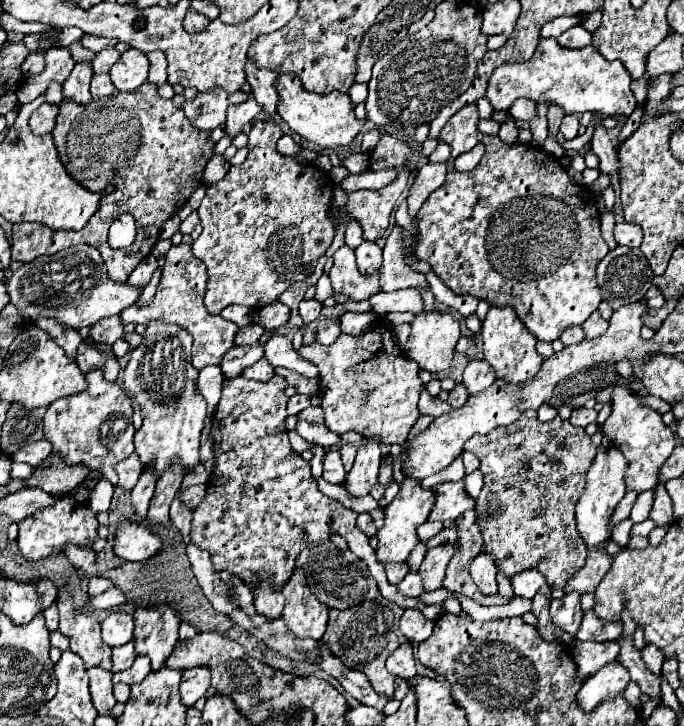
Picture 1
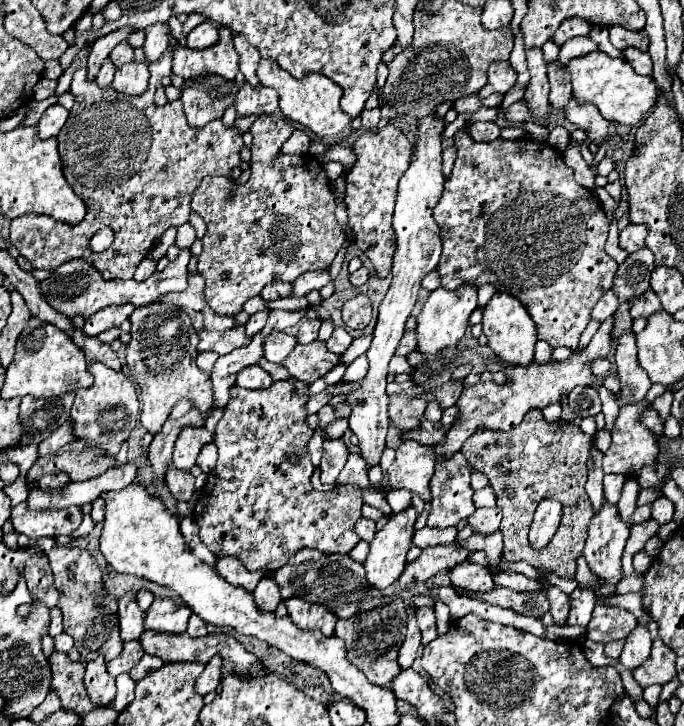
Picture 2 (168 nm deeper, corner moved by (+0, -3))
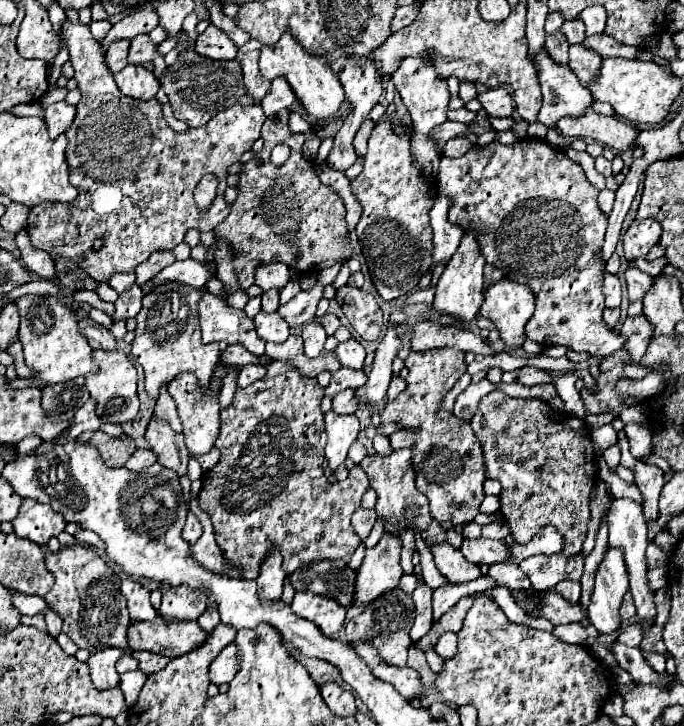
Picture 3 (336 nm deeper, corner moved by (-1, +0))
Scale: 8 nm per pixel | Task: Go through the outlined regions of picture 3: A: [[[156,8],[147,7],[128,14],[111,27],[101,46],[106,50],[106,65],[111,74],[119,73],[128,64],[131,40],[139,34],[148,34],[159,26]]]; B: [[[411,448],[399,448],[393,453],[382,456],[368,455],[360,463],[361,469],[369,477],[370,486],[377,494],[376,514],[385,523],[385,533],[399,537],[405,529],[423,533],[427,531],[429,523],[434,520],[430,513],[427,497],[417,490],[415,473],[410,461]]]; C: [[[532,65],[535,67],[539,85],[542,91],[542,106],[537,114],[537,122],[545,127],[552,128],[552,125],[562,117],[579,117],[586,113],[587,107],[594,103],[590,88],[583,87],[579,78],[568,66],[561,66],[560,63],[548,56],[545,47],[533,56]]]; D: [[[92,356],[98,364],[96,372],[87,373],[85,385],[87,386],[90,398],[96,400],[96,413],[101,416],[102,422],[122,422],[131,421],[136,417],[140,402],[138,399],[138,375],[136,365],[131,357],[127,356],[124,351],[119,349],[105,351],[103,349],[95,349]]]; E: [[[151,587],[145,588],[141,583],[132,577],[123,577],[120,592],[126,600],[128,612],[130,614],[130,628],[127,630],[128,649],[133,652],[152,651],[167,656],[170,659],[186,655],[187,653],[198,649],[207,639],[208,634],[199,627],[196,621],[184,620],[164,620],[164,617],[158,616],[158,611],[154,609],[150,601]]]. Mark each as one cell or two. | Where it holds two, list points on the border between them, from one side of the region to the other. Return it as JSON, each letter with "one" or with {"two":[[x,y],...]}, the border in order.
{"A":{"two":[[130,40],[115,40],[105,49]]},"B":"one","C":"one","D":"one","E":{"two":[[158,616],[153,621],[131,620]]}}

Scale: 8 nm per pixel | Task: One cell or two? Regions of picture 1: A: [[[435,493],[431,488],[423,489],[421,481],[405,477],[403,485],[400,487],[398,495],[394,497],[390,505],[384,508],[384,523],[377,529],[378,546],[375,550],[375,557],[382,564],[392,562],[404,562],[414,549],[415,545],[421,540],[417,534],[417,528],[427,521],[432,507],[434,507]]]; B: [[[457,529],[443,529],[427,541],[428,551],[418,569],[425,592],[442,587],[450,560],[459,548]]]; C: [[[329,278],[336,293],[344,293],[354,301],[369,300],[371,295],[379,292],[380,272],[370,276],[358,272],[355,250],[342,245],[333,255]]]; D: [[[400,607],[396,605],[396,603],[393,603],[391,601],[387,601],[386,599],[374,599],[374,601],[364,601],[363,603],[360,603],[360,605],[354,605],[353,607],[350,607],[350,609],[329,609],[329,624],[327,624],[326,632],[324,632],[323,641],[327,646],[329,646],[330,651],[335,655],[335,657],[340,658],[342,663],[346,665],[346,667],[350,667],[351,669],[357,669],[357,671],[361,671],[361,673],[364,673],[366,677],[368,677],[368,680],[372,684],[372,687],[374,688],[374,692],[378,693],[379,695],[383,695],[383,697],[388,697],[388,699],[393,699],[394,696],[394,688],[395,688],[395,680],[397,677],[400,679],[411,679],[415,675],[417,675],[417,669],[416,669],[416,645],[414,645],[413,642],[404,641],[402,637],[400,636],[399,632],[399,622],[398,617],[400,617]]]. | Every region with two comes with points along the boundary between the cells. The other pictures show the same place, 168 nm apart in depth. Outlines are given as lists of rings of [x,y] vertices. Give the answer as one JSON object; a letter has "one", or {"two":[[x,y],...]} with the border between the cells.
{"A":"one","B":{"two":[[456,542],[443,543],[428,548]]},"C":"one","D":{"two":[[403,640],[385,661],[386,668],[396,677]]}}

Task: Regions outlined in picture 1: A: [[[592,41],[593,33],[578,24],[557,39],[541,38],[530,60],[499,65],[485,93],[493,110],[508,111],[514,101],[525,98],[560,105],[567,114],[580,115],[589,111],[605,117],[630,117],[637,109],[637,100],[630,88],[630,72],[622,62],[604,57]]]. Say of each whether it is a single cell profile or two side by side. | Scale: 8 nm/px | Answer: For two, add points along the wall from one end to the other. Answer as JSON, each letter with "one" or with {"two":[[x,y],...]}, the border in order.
{"A":{"two":[[556,39],[561,46],[566,48],[575,49],[591,44]]}}

